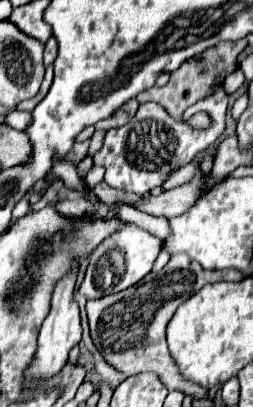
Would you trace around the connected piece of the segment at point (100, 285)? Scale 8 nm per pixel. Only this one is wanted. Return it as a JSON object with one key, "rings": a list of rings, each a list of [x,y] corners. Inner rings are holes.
{"rings":[[[124,224],[124,228],[120,232],[114,232],[112,236],[108,236],[108,240],[104,240],[104,244],[100,244],[100,248],[96,248],[96,252],[92,252],[78,292],[82,296],[86,296],[88,300],[96,300],[96,298],[116,294],[116,292],[122,292],[122,290],[134,286],[152,270],[152,264],[160,252],[160,248],[162,248],[160,238],[152,236],[150,232],[146,232],[134,224]]]}

